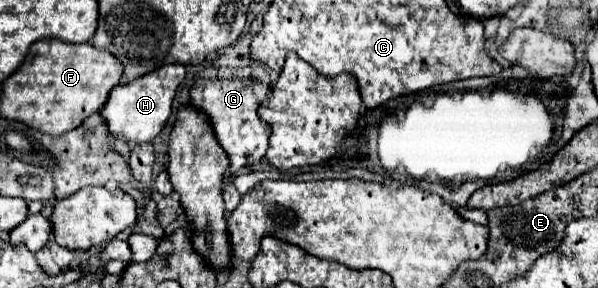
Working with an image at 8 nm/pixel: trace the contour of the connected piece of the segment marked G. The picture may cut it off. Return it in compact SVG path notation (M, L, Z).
M196 79L190 89L190 103L208 115L222 149L230 157L232 171L244 165L260 163L266 153L270 127L258 117L256 109L270 91L270 85L260 79Z

